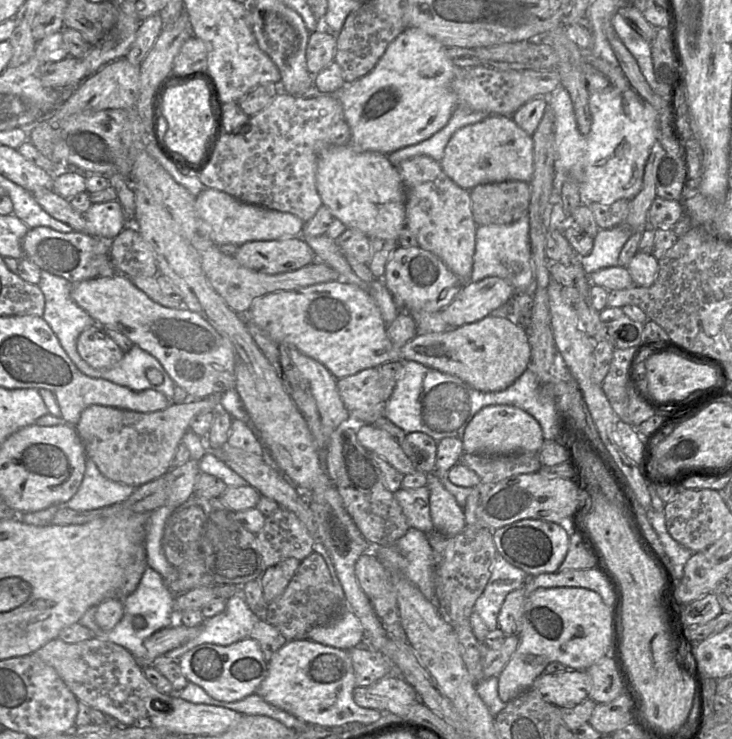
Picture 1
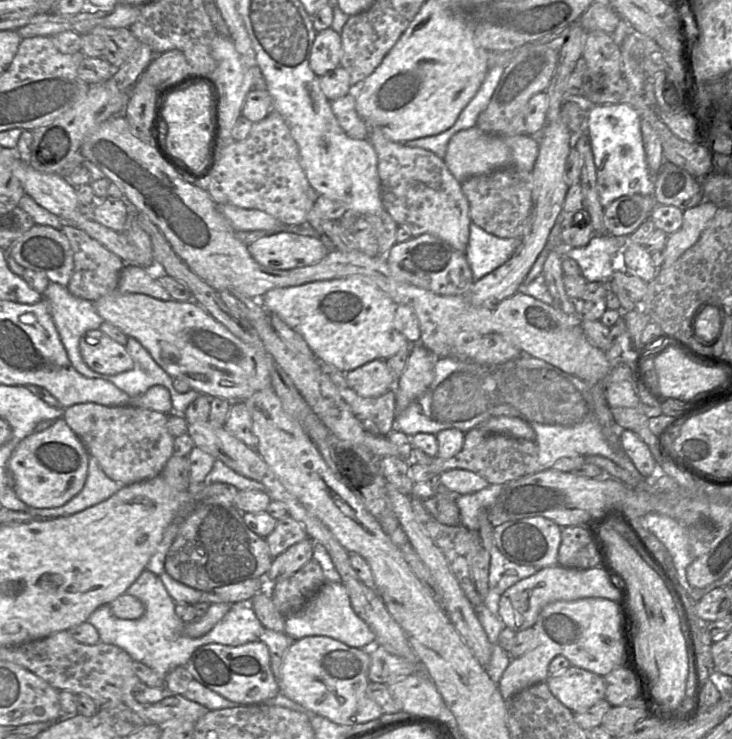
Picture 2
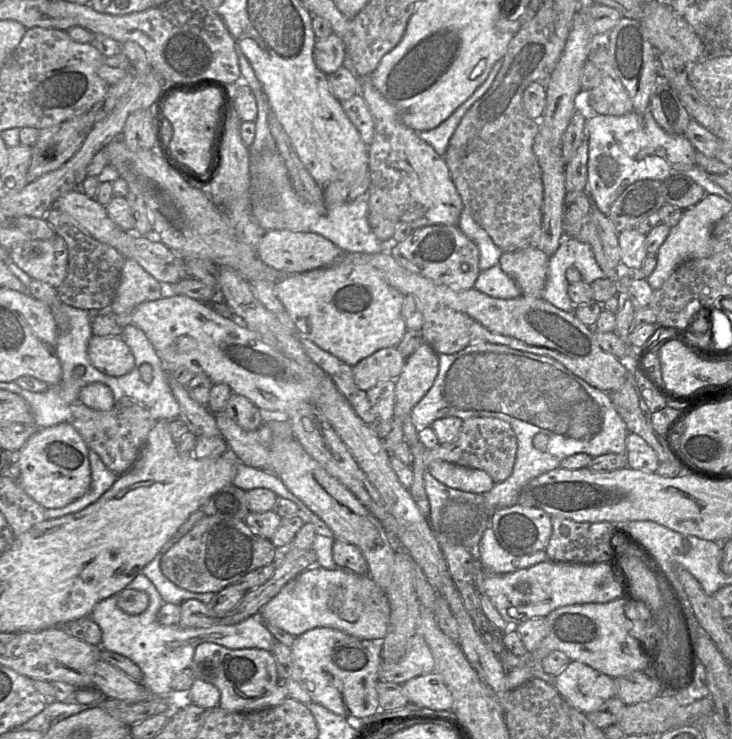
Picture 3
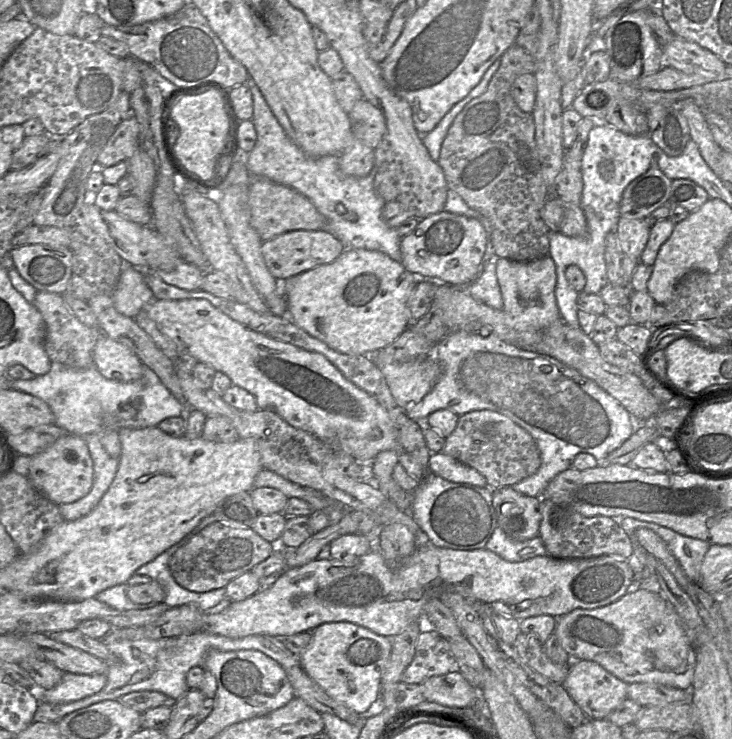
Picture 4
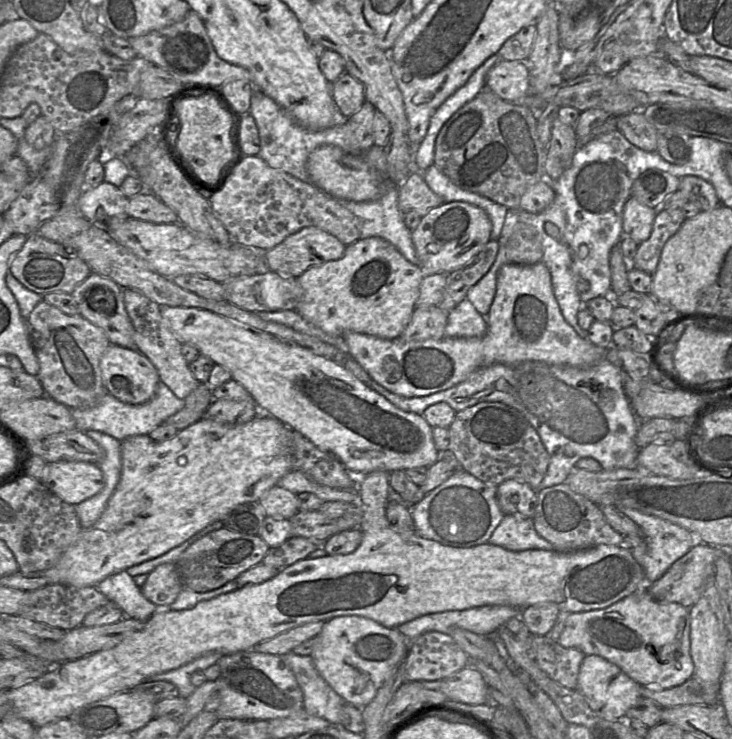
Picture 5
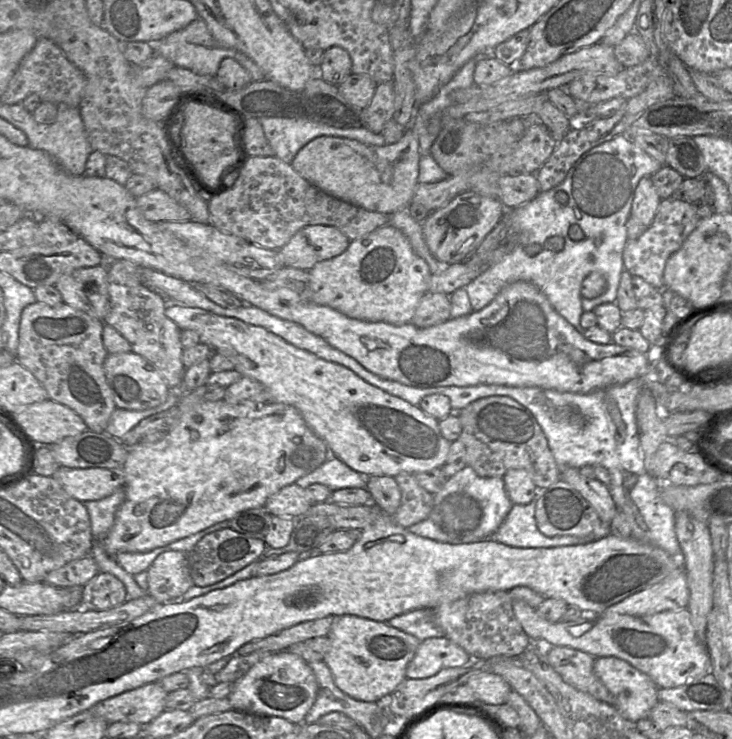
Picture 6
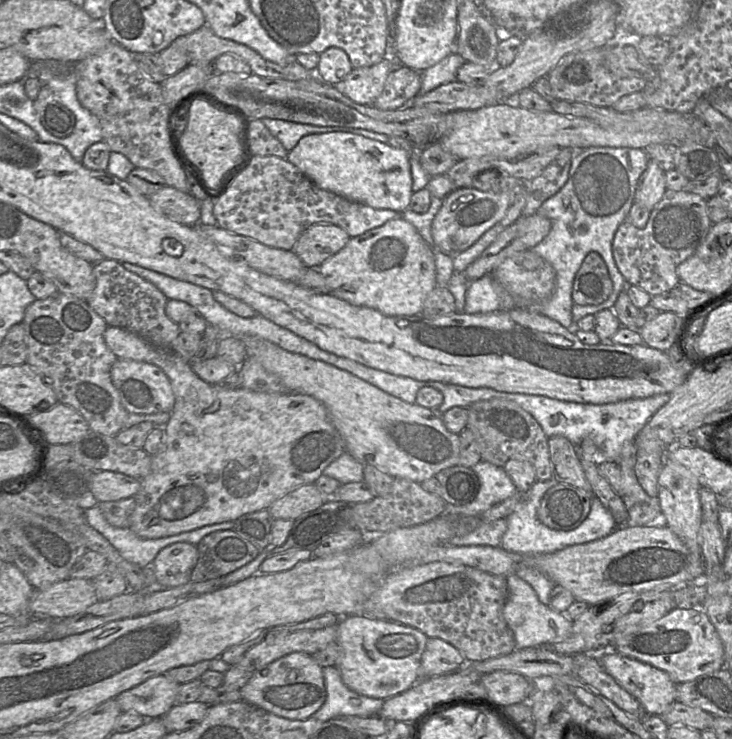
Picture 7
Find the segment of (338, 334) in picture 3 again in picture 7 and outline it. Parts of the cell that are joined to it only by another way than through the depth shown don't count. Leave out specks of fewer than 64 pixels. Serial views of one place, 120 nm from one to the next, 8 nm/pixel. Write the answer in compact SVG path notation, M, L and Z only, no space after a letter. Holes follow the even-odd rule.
M403 217L350 238L342 250L317 269L326 281L329 294L390 317L421 314L424 301L437 286L432 249Z

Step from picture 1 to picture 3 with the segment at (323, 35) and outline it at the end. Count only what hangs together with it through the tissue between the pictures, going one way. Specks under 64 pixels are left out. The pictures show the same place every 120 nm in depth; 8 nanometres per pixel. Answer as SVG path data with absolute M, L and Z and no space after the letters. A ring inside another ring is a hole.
M331 33L326 38L317 39L313 58L317 68L325 75L330 75L344 65L345 44L341 37Z

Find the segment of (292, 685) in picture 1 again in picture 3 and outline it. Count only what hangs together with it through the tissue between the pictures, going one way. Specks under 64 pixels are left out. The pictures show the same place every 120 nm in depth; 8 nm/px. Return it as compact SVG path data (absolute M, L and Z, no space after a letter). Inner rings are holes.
M318 627L296 637L291 651L293 677L307 691L312 702L344 718L369 717L379 710L377 684L382 662L381 642Z

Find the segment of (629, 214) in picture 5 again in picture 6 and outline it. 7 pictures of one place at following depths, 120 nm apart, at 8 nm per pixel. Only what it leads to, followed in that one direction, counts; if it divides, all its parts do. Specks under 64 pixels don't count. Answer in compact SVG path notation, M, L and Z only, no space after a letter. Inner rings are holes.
M644 176L636 187L630 217L639 221L646 228L649 227L661 200L651 177Z

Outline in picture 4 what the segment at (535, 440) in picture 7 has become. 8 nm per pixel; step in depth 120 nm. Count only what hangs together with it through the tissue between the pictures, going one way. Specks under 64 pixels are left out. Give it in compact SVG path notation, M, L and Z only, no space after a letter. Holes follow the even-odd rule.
M492 410L471 411L471 412L468 412L466 414L459 416L456 428L446 438L442 452L455 458L459 462L476 469L479 473L481 473L485 477L487 481L487 486L489 486L491 489L497 489L497 488L504 487L504 486L513 486L517 484L518 482L522 481L523 479L534 474L541 465L541 458L540 458L539 450L532 436L526 430L524 430L522 427L517 425L507 416L500 414L498 412L492 411Z

